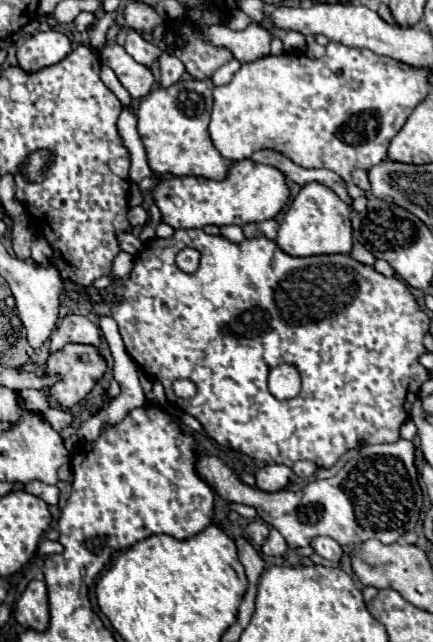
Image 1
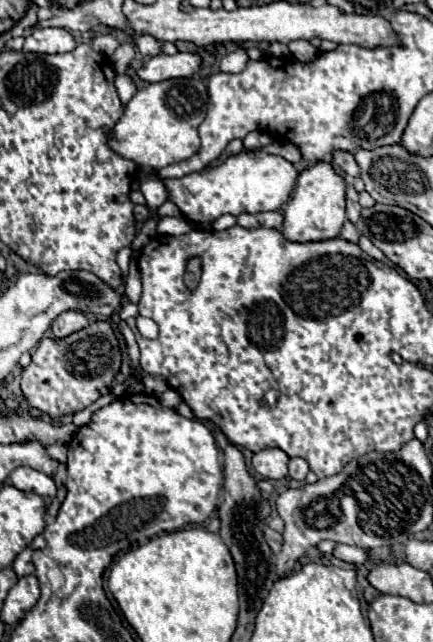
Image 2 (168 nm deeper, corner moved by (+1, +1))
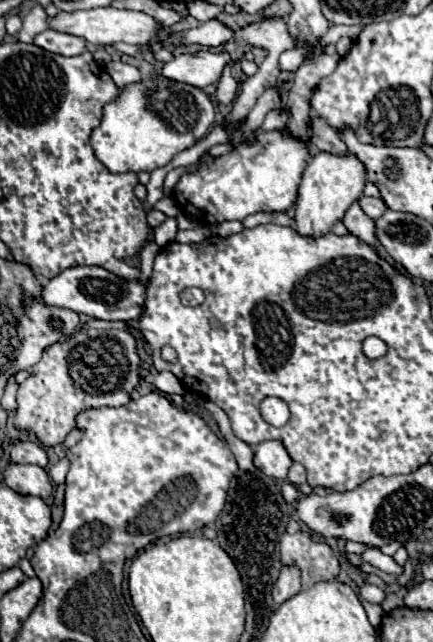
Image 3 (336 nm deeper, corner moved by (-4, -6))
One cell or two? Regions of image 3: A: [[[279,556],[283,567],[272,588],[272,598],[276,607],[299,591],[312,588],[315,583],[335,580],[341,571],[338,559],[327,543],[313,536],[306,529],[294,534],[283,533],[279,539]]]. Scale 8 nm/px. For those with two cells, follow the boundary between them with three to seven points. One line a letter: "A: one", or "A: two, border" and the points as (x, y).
A: two, border (283, 565), (295, 564), (297, 566), (300, 571), (300, 586), (302, 589)

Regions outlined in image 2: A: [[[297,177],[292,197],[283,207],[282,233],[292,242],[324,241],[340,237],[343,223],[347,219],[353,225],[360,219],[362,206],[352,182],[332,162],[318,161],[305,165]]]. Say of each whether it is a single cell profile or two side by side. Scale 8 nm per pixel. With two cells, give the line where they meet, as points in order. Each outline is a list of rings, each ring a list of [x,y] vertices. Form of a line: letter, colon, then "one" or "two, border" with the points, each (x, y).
A: two, border (347, 180), (345, 183), (345, 215), (348, 218)

